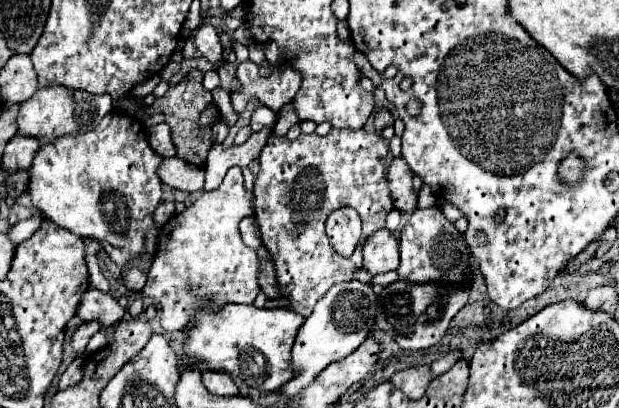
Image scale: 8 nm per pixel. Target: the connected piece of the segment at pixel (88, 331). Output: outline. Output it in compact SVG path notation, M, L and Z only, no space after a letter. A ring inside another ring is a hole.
M97 321L81 323L81 325L77 327L77 331L75 331L73 337L71 337L71 347L73 347L73 351L77 353L77 357L81 357L81 355L85 353L85 345L87 345L87 341L89 341L91 335L97 333L99 329L101 329L101 325L99 325Z

